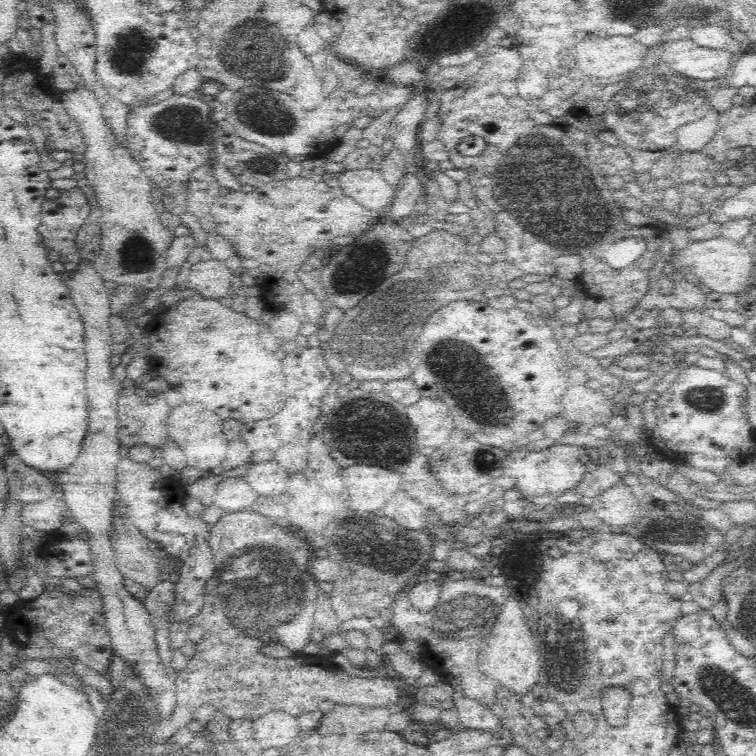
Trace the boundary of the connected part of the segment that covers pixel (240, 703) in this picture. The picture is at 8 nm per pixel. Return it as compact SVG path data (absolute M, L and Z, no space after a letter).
M254 510L228 514L218 522L218 525L210 526L208 543L213 557L214 577L207 583L205 604L201 609L201 625L204 632L197 642L195 656L184 669L180 670L175 682L174 710L154 728L150 742L168 741L180 728L195 725L192 716L203 704L212 704L218 713L218 718L226 721L232 719L254 721L274 710L280 710L294 717L304 716L319 710L324 700L342 706L396 707L400 692L392 683L393 678L388 675L375 678L349 675L332 660L319 655L298 654L284 659L269 657L263 652L269 643L277 642L272 630L298 616L306 601L306 590L310 590L308 586L316 585L309 574L310 548L313 546L309 538L296 538L296 536L298 534L292 534L290 530L273 524L272 520L257 514Z

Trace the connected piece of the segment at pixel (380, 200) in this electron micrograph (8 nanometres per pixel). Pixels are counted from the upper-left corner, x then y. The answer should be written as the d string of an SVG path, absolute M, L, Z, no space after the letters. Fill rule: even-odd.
M345 170L337 178L346 195L380 216L386 213L396 194L396 188L384 181L380 171Z

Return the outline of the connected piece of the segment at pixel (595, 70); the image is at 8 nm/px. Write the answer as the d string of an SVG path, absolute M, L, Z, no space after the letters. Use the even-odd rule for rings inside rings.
M626 36L596 37L592 42L580 42L574 56L580 70L594 78L616 78L632 72L642 64L646 48Z

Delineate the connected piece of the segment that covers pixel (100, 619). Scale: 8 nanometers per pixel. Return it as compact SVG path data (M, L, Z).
M84 590L82 597L44 592L31 602L21 600L6 616L3 630L20 646L20 656L28 659L57 657L72 668L70 658L77 658L93 672L108 674L115 654L112 637L104 617L104 601L96 591Z

